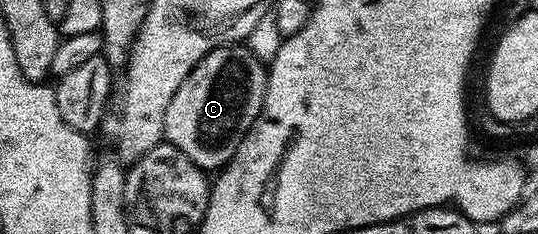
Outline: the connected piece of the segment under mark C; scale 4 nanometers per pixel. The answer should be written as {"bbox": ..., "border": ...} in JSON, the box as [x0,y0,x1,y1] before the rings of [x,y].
{"bbox":[164,44,268,172],"border":[[[229,44],[214,48],[204,57],[182,80],[178,92],[170,100],[170,108],[164,113],[164,138],[177,146],[188,159],[205,172],[216,172],[227,166],[234,152],[238,152],[238,144],[246,136],[246,132],[259,116],[260,109],[266,96],[268,71],[265,63],[250,52],[247,45]]]}

